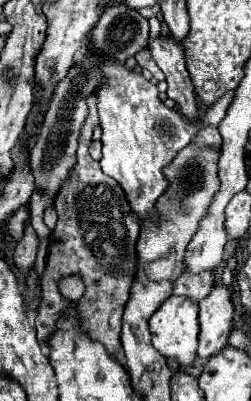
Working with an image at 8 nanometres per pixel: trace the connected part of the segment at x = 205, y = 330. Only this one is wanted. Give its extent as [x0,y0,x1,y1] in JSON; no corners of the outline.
[198,284,234,358]

